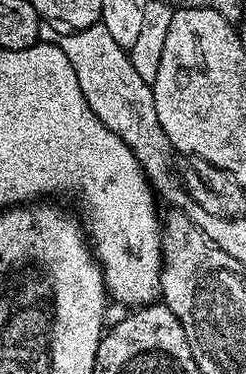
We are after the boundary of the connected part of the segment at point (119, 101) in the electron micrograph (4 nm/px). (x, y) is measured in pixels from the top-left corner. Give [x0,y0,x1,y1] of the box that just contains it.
[42,24,189,207]

